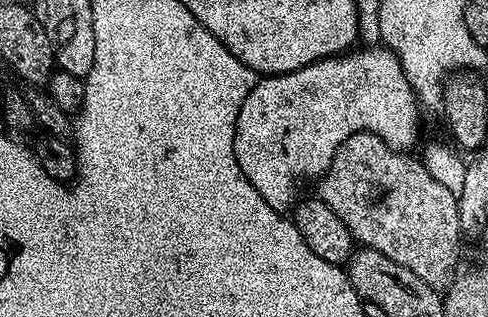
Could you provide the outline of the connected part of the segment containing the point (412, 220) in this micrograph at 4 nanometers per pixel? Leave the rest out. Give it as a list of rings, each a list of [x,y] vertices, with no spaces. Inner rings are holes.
[[[357,133],[336,151],[328,171],[320,178],[322,193],[320,200],[328,203],[340,219],[348,227],[359,246],[380,251],[380,255],[388,255],[392,263],[400,263],[400,267],[408,267],[412,275],[420,275],[428,287],[439,291],[445,290],[456,276],[454,264],[458,261],[458,237],[462,233],[458,219],[458,198],[448,187],[436,183],[432,175],[423,167],[417,156],[388,147],[384,139],[371,133]]]

